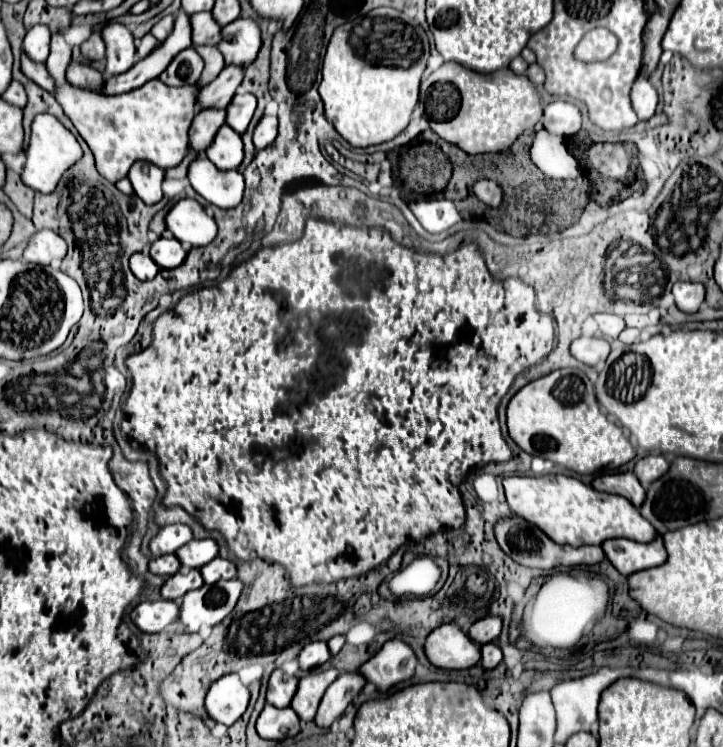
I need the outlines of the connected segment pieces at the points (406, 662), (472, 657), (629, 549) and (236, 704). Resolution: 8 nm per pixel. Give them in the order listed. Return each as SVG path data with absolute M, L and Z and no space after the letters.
M390 640L382 650L360 666L360 674L366 682L372 682L380 692L386 692L390 686L412 678L416 668L416 656L408 644L402 640Z
M442 624L438 628L434 628L426 642L424 642L424 652L426 652L426 658L438 666L438 668L444 668L444 670L464 670L464 668L470 668L474 664L478 664L478 654L480 654L480 644L472 642L470 636L460 630L456 624Z
M662 536L646 544L626 540L626 538L612 538L602 542L602 550L606 558L612 562L612 566L624 576L630 576L638 570L660 566L668 558L662 544Z
M226 674L206 692L206 712L214 722L232 726L246 712L248 700L250 692L238 676Z

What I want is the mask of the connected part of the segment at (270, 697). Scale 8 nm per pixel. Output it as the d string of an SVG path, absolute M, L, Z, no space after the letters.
M274 670L268 682L268 692L266 692L266 702L276 706L276 708L286 708L292 702L292 696L296 694L298 678L288 676L282 670Z

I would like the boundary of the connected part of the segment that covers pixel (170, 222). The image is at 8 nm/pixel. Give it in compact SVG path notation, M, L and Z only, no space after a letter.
M190 198L174 204L166 214L166 228L176 240L188 246L206 246L216 238L216 222L204 212L204 208Z

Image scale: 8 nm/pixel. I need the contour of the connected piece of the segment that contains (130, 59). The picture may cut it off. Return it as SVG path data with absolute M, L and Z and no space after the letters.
M110 22L100 30L106 44L106 76L122 74L134 64L134 36L118 22Z

